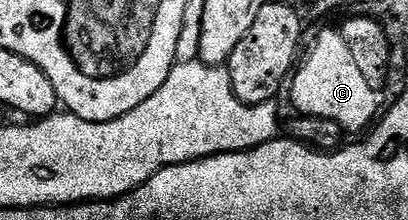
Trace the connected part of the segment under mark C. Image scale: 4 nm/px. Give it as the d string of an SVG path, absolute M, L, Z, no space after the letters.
M325 29L318 32L318 40L304 66L302 65L295 71L290 82L290 98L293 106L303 115L311 119L321 119L335 121L341 125L343 131L347 133L358 132L364 129L368 123L373 123L378 112L374 104L378 101L373 95L365 76L362 75L356 61L351 53L346 52L342 41L337 40L336 36L330 36Z

